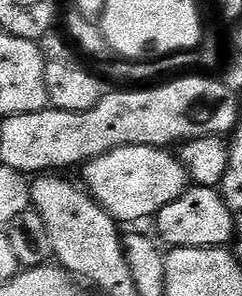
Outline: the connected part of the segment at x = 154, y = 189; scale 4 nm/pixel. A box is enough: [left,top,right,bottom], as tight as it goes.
[82,145,190,223]

